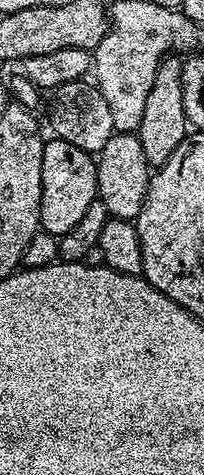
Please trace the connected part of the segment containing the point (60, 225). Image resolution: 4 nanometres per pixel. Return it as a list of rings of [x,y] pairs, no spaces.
[[[50,138],[42,146],[42,193],[40,194],[40,228],[53,236],[63,236],[80,222],[88,206],[98,199],[95,157],[79,146]]]

